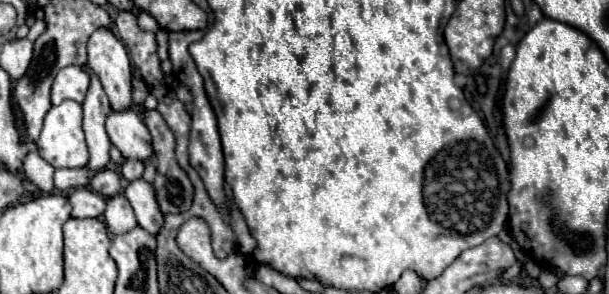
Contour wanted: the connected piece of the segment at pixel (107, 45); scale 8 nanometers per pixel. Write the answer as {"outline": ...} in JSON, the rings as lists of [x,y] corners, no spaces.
{"outline":[[[97,29],[87,45],[93,73],[101,79],[101,85],[111,101],[113,109],[125,109],[131,105],[131,59],[127,47],[111,29]]]}

